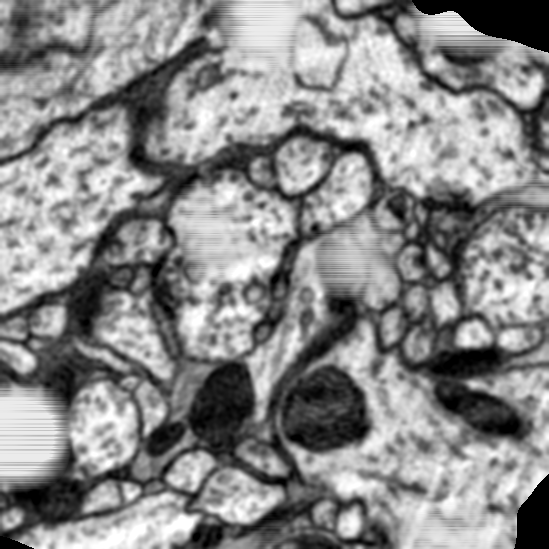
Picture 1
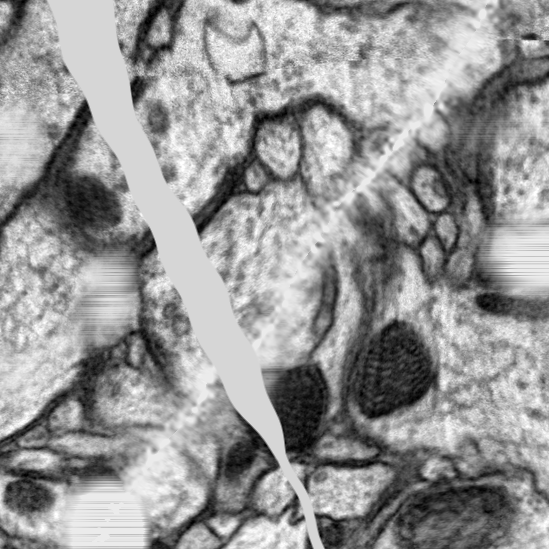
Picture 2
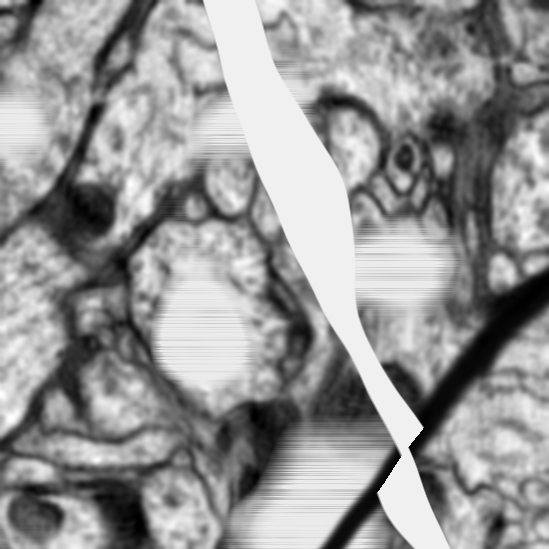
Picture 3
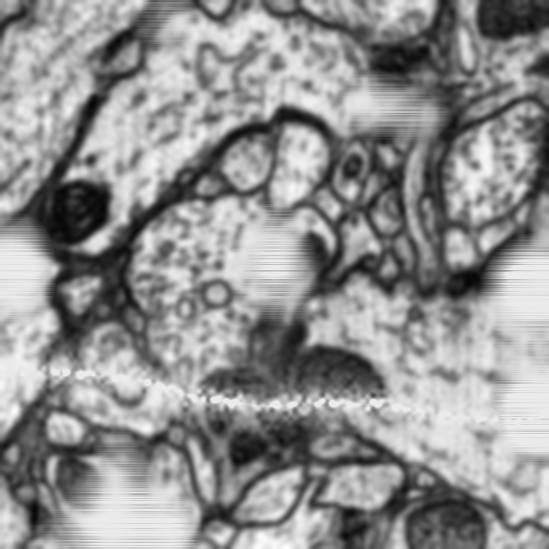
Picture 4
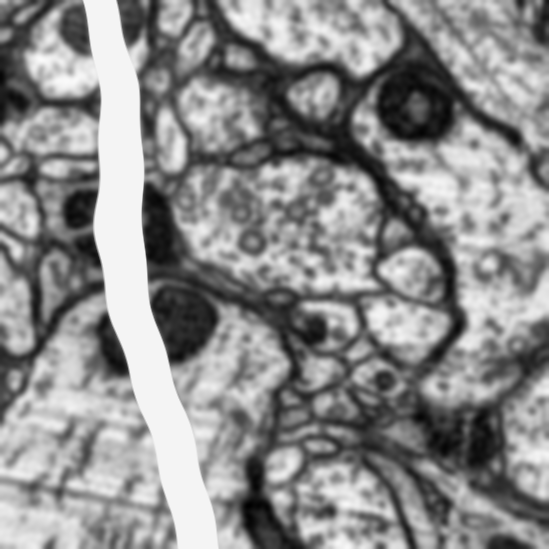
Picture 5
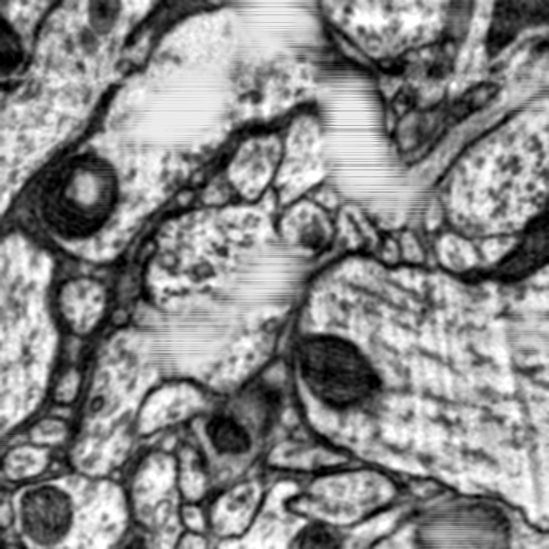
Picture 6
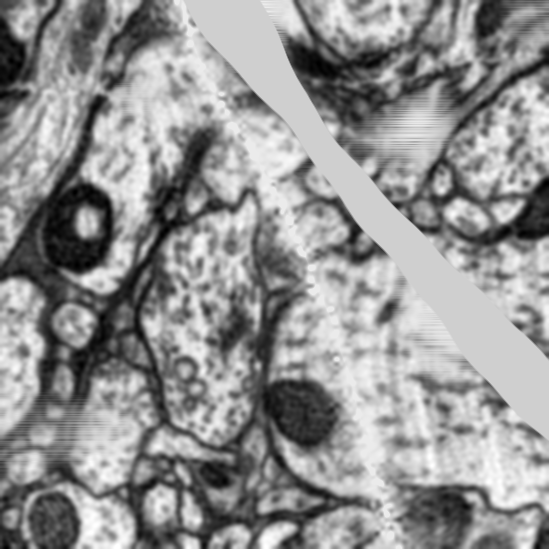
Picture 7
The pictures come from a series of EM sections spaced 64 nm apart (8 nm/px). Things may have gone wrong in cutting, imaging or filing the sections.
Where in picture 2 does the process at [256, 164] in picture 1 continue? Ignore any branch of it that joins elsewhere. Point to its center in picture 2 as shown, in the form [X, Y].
[256, 176]

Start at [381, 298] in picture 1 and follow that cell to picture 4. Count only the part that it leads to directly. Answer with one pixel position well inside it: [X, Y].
[360, 246]

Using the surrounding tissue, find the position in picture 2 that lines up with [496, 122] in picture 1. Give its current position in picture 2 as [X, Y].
[451, 28]

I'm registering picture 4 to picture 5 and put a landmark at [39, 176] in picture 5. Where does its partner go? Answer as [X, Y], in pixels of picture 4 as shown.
[216, 501]

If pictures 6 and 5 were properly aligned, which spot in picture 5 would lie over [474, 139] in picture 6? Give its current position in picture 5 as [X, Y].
[396, 495]

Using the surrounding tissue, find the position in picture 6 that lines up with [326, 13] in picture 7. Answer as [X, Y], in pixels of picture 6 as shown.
[350, 14]

